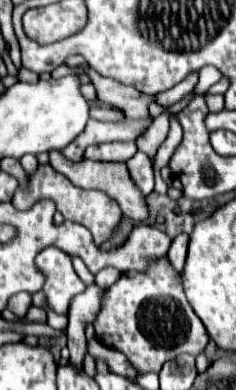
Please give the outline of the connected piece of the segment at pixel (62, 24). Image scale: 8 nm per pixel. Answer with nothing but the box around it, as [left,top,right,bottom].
[24,18,86,44]

